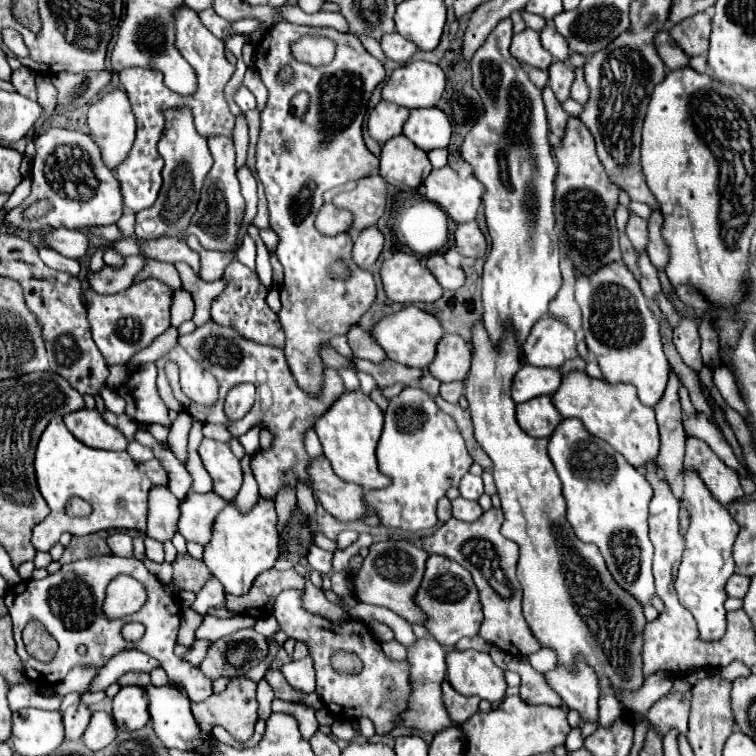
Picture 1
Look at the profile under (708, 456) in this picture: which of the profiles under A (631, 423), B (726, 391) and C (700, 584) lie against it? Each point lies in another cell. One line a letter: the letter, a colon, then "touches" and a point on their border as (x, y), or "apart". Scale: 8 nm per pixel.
A: apart
B: apart
C: touches (705, 486)

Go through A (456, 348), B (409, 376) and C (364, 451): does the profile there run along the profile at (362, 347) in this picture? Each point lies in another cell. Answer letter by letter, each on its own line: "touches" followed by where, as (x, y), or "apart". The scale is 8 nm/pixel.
A: apart
B: touches (368, 359)
C: apart

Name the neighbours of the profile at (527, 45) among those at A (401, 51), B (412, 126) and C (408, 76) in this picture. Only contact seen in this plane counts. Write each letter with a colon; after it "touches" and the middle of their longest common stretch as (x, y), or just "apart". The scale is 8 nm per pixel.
A: apart
B: apart
C: apart

